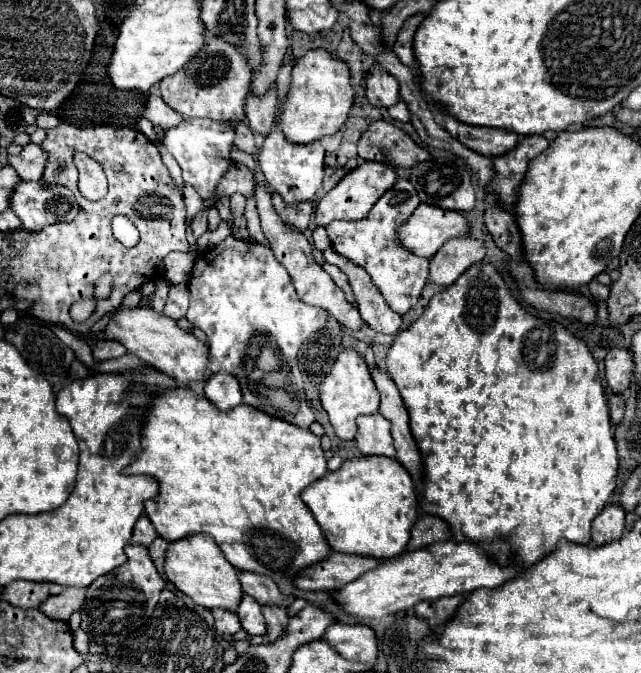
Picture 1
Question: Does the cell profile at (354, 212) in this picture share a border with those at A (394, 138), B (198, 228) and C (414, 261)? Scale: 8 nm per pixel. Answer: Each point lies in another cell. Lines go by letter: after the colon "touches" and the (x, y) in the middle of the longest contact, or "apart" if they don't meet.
A: touches (380, 162)
B: apart
C: touches (369, 210)

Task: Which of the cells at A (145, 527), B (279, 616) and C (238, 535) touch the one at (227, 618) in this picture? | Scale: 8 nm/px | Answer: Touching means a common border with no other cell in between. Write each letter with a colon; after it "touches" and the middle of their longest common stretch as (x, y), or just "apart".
A: apart
B: apart
C: apart

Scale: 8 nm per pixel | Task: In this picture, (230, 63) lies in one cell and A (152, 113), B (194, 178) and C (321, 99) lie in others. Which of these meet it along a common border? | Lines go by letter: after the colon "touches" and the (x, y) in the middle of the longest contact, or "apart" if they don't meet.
A: touches (172, 107)
B: touches (208, 119)
C: apart

